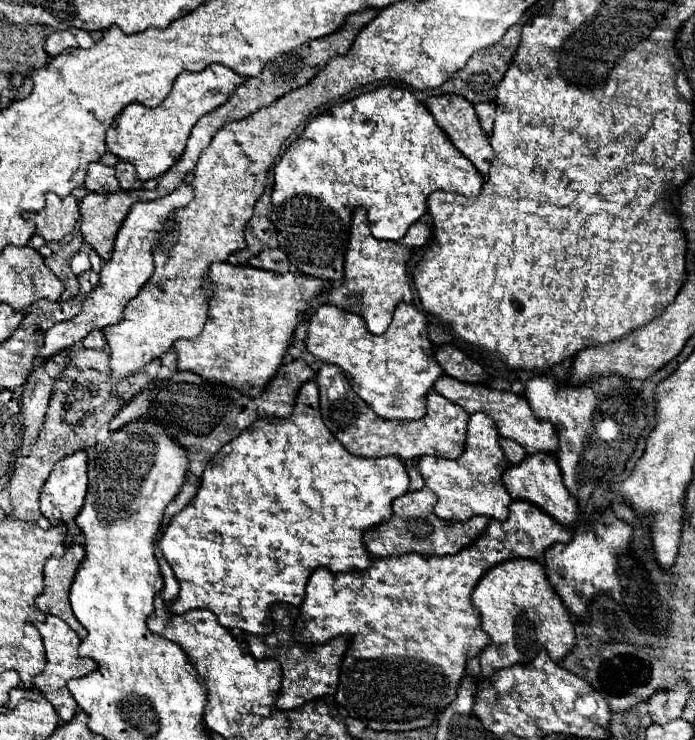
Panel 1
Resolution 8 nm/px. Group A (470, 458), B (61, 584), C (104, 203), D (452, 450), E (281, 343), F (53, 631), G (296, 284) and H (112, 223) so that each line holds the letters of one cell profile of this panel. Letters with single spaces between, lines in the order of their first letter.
A
B
C H
D
E G
F

